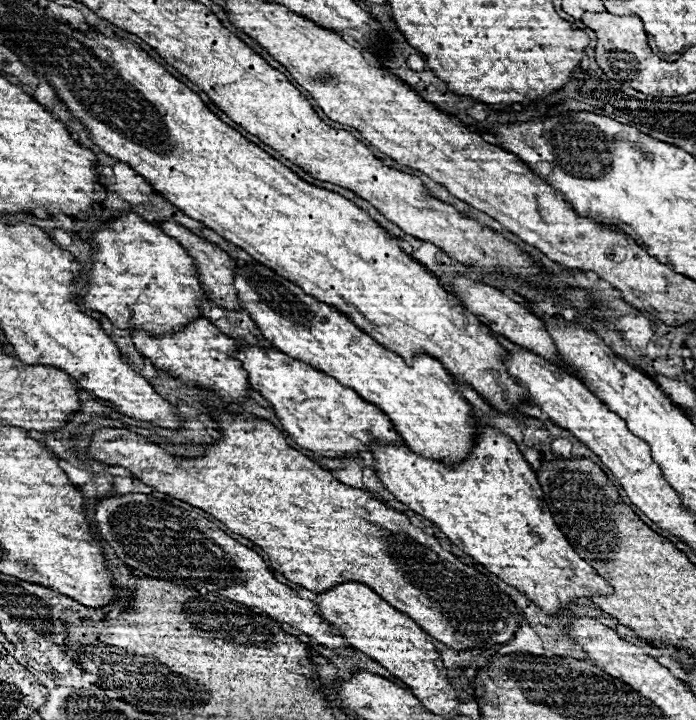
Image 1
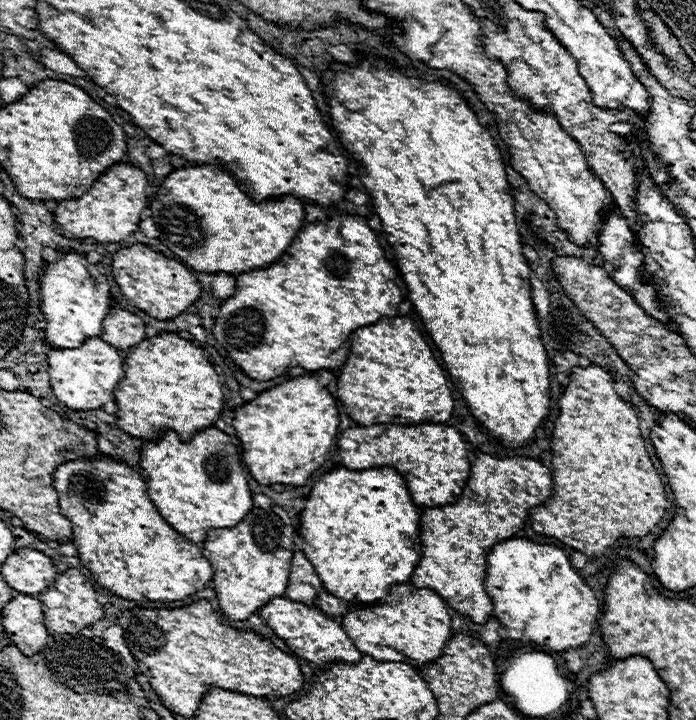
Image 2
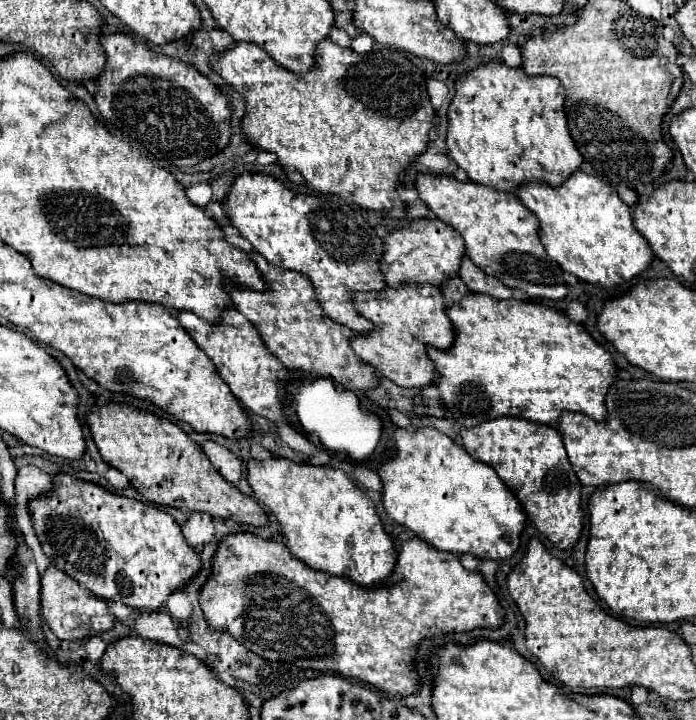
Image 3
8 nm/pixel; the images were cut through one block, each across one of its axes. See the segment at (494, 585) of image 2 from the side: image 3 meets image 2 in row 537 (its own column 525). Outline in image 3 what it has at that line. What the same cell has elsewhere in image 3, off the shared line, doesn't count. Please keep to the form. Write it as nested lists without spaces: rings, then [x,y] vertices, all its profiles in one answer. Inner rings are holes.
[[[424,426],[424,428],[414,428],[414,430],[410,430],[410,432],[408,432],[406,428],[394,428],[394,448],[396,448],[394,458],[386,458],[386,460],[378,466],[378,470],[376,470],[378,476],[380,476],[380,480],[382,480],[382,506],[384,506],[386,514],[388,514],[394,522],[406,526],[406,528],[412,530],[418,538],[424,538],[428,544],[436,546],[438,550],[452,552],[452,554],[464,554],[464,552],[466,552],[466,554],[472,554],[472,556],[478,556],[478,558],[492,558],[492,560],[498,560],[498,558],[508,558],[508,556],[512,556],[512,554],[518,550],[520,532],[522,532],[522,528],[524,528],[526,514],[524,514],[524,510],[520,508],[520,504],[518,504],[516,496],[512,494],[512,490],[498,478],[498,474],[496,474],[490,466],[482,464],[480,460],[470,458],[470,454],[466,454],[466,450],[464,450],[462,446],[458,446],[458,444],[456,444],[454,440],[450,440],[446,434],[442,434],[442,432],[434,430],[434,428],[428,428],[428,426]]]

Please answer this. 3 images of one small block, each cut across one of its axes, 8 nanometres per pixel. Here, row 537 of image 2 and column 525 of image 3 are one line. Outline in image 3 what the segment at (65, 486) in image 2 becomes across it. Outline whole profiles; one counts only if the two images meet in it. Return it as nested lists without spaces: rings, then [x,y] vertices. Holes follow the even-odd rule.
[[[486,62],[458,76],[454,88],[456,94],[448,108],[446,148],[448,158],[452,158],[470,180],[506,192],[514,192],[518,186],[532,180],[558,186],[582,164],[582,156],[578,154],[566,126],[566,116],[562,110],[566,92],[558,78],[528,76],[522,68],[510,68],[504,62]]]

